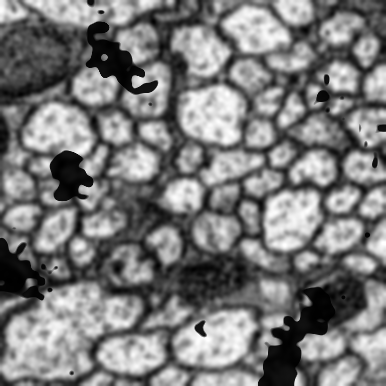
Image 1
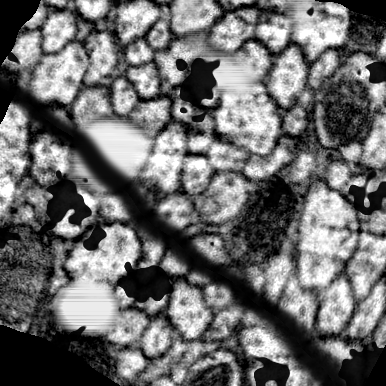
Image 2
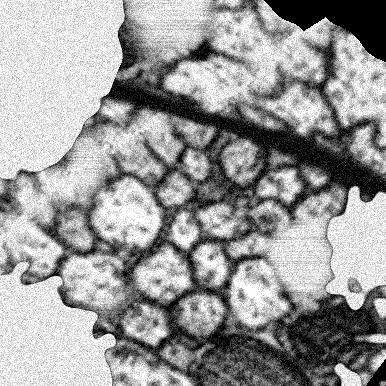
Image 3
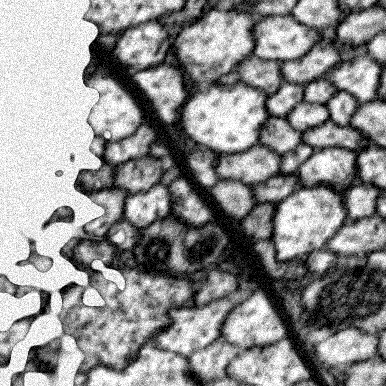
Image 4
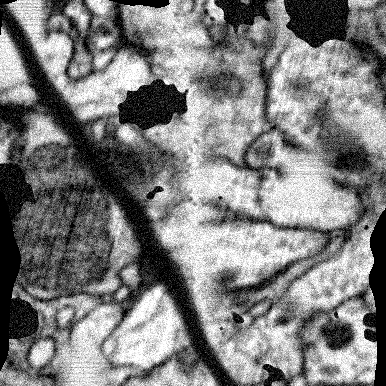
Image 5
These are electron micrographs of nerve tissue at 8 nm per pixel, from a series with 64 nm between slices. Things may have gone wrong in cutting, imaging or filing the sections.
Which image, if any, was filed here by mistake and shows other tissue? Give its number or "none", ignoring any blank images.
5

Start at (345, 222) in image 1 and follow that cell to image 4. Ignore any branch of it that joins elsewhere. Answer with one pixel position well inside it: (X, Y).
(358, 237)

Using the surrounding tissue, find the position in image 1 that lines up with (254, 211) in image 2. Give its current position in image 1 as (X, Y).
(217, 261)

